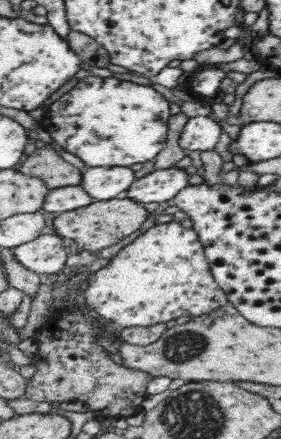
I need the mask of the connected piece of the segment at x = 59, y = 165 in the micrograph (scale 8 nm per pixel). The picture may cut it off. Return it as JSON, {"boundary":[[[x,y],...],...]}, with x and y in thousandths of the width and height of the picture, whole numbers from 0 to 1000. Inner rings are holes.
{"boundary":[[[139,328],[132,344],[71,374],[75,394],[110,403],[132,403],[167,417],[174,431],[238,426],[238,421],[281,421],[288,417],[292,387],[246,374],[192,337]]]}

